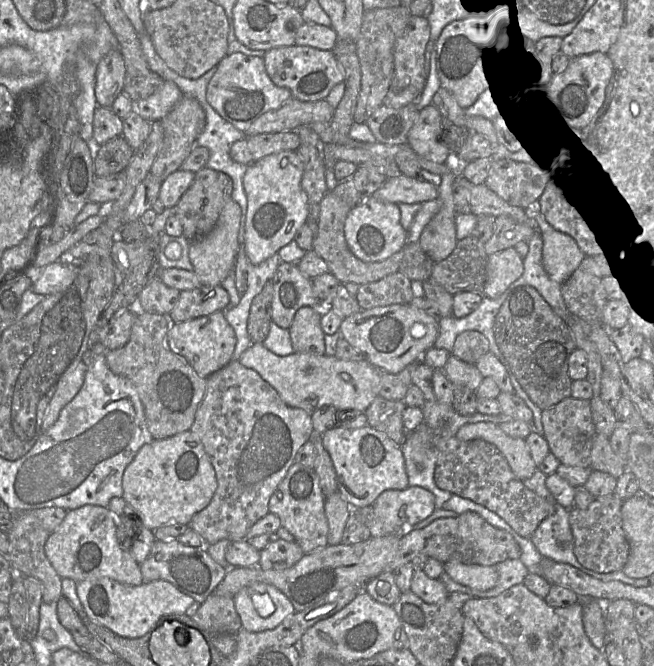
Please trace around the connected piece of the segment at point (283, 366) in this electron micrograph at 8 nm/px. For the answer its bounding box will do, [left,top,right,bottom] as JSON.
[238,343,380,413]

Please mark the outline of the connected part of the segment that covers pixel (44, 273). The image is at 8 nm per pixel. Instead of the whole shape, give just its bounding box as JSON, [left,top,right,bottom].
[31,262,77,295]

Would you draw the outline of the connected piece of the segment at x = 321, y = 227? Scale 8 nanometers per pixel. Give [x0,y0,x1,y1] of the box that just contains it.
[312,192,404,285]

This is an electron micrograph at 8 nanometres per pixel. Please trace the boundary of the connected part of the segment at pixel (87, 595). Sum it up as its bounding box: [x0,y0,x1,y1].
[76,577,197,638]

